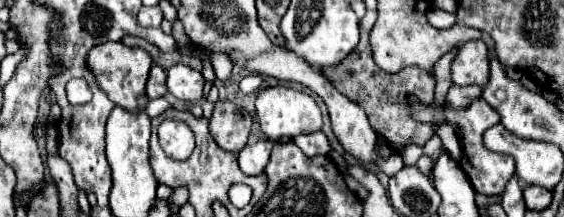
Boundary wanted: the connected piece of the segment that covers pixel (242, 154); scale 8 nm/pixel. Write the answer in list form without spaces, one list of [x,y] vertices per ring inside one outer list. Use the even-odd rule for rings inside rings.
[[[259,139],[253,145],[245,145],[237,155],[239,155],[239,169],[245,175],[261,175],[265,171],[265,165],[269,163],[271,151],[275,143],[285,143],[289,139],[281,141],[271,141],[271,139]]]

